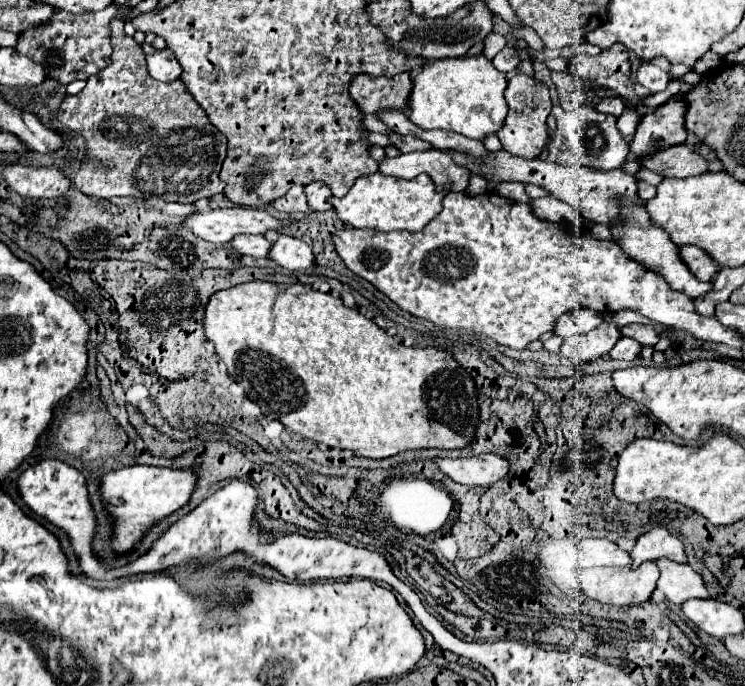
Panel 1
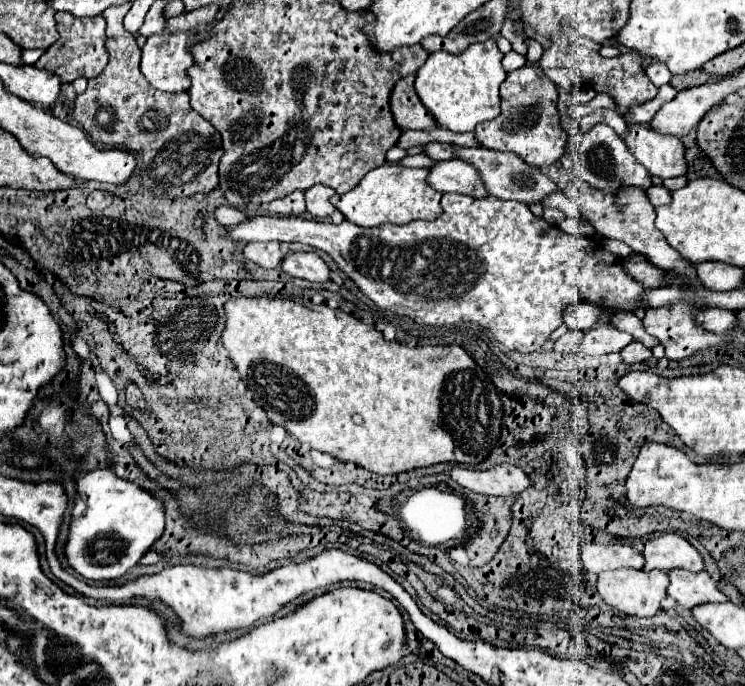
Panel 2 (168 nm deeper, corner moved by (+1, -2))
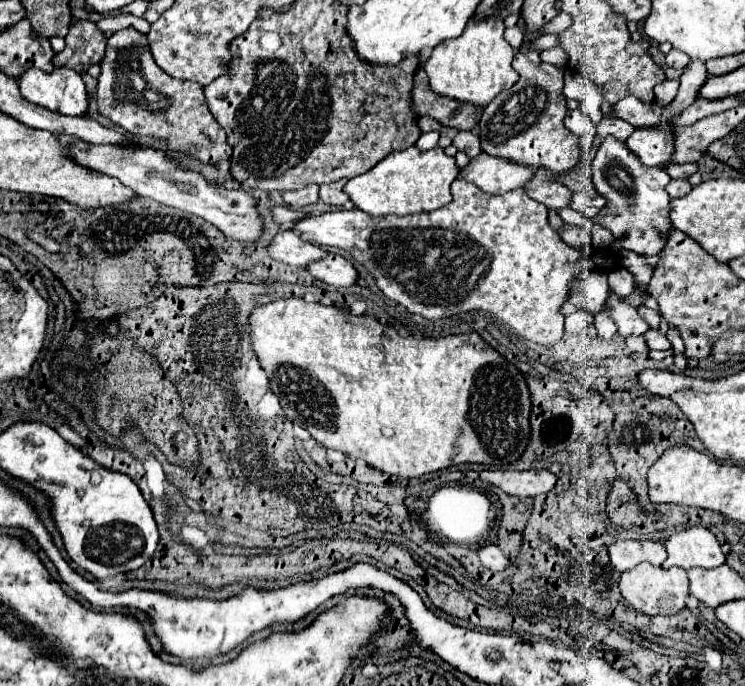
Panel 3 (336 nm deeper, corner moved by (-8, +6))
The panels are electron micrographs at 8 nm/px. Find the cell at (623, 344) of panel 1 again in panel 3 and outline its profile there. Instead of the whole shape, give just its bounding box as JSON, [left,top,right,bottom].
[643,330,671,350]

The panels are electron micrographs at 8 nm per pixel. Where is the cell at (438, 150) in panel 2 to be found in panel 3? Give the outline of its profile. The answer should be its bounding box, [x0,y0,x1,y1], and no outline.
[453,132,481,158]

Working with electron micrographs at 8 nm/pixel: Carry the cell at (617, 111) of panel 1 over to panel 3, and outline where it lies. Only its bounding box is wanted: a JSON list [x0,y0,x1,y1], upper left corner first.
[597,118,633,142]

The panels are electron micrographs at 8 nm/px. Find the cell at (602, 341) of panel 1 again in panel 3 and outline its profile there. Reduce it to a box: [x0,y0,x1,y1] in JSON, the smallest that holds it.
[607,294,649,338]

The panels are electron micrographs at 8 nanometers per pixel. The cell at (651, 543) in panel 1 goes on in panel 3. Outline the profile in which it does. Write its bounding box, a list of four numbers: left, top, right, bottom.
[663,526,725,568]

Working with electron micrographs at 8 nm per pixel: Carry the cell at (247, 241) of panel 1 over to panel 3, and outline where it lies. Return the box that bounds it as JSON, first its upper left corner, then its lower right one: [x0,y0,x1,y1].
[267,230,327,266]

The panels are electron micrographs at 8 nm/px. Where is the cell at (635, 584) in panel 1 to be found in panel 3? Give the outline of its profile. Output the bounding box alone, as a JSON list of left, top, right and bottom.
[619,564,689,614]

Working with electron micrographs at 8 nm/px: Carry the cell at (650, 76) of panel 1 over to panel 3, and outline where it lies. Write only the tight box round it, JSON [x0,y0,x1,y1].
[665,50,689,68]

